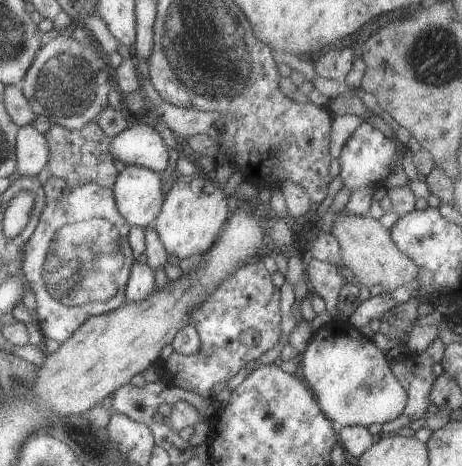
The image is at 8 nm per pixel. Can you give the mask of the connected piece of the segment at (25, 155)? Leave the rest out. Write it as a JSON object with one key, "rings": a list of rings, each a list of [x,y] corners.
{"rings":[[[34,124],[23,126],[18,135],[19,173],[35,176],[50,165],[52,151],[49,138]]]}

